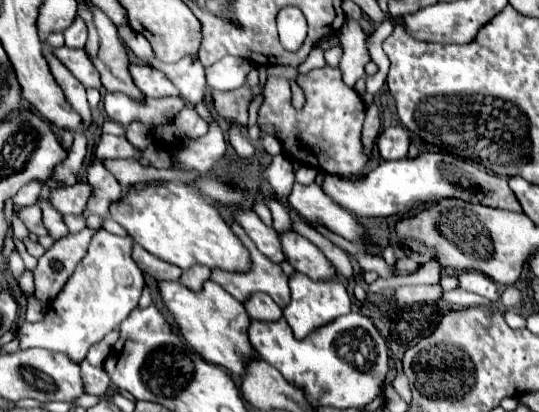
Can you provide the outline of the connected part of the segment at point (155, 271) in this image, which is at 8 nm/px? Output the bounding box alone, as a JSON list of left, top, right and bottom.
[132,244,182,282]

